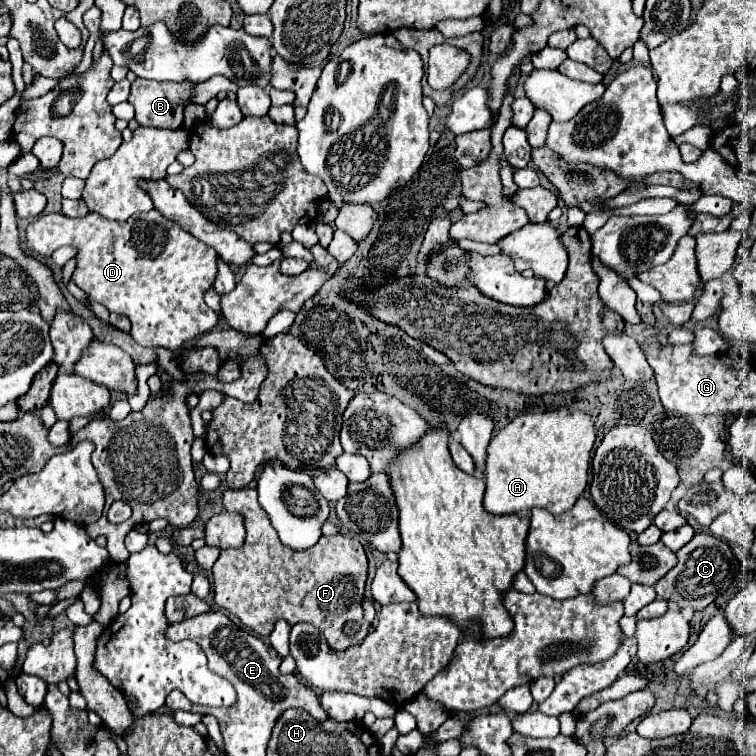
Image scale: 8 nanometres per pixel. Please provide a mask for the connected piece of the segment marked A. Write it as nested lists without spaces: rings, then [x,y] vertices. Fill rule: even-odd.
[[[575,409],[523,413],[505,425],[493,439],[491,431],[493,419],[487,413],[467,413],[457,427],[457,439],[467,453],[473,455],[477,471],[485,465],[487,489],[483,507],[489,513],[529,515],[533,507],[541,507],[553,515],[561,515],[575,505],[587,487],[589,459],[595,443],[595,425],[589,415]]]

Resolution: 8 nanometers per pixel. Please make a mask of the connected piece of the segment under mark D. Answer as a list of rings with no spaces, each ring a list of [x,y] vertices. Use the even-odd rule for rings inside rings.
[[[151,209],[149,213],[137,213],[123,223],[103,219],[97,213],[87,213],[85,217],[77,219],[65,217],[61,213],[49,213],[35,219],[27,227],[29,249],[35,249],[37,253],[49,257],[49,253],[63,245],[79,247],[77,269],[73,273],[73,281],[77,283],[77,287],[95,301],[103,303],[109,311],[127,315],[133,323],[133,339],[141,347],[163,347],[169,351],[177,351],[217,325],[217,313],[203,301],[203,293],[211,289],[215,281],[217,251],[177,227],[177,223],[165,219],[157,209]]]

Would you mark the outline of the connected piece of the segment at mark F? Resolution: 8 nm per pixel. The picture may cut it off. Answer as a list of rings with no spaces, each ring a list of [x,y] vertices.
[[[243,487],[243,489],[227,489],[223,493],[223,505],[227,511],[239,511],[245,515],[245,543],[239,549],[229,549],[219,555],[219,559],[213,565],[213,593],[215,603],[237,615],[243,625],[253,629],[257,635],[267,637],[273,631],[275,619],[285,619],[287,623],[299,623],[307,621],[323,631],[327,637],[331,649],[345,651],[351,645],[357,645],[365,639],[369,633],[369,623],[363,617],[363,591],[367,581],[367,555],[363,545],[355,539],[339,531],[333,537],[321,537],[317,545],[305,549],[305,551],[293,551],[291,547],[285,547],[275,531],[275,527],[269,523],[269,515],[259,507],[257,501],[257,489],[255,487]]]

